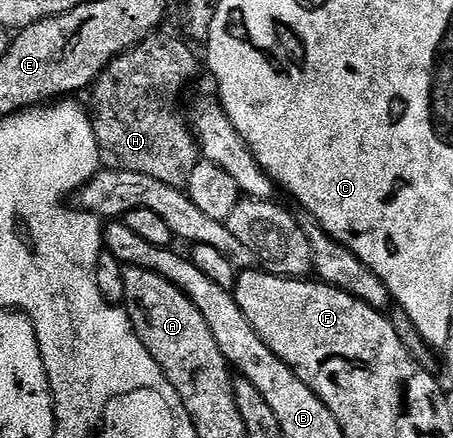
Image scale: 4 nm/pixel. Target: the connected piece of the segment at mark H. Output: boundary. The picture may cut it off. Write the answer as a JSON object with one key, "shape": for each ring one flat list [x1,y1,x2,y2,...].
{"shape":[[163,30,156,31,146,36,137,46,113,58,96,77,89,92,89,115,99,147,99,162,103,168,149,174,149,178,157,178,157,182,165,182,174,188,183,188,189,174,193,174,193,166,197,166,201,159,199,142,188,117,186,120,181,113,175,112,170,95,177,95,178,89,185,87,198,74,201,60,191,53,190,43,180,40,175,36,166,36]]}

